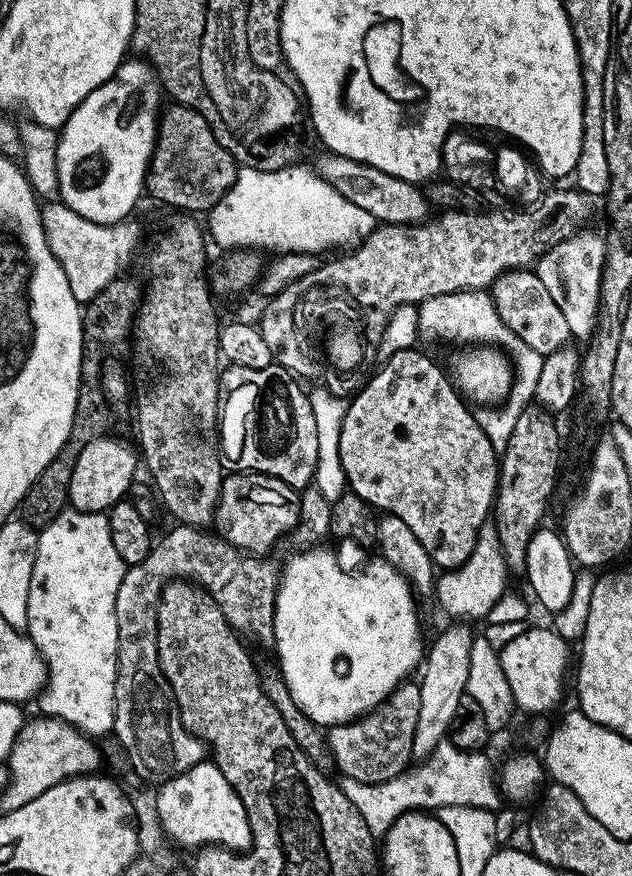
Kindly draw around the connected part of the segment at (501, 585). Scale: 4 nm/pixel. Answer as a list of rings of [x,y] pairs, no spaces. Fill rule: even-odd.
[[[489,522],[482,526],[474,542],[474,550],[463,566],[441,571],[437,575],[434,600],[440,603],[440,608],[446,615],[452,616],[448,618],[455,618],[460,622],[483,621],[491,607],[506,593],[509,587],[508,579],[510,573],[504,562],[496,526],[495,523]]]

